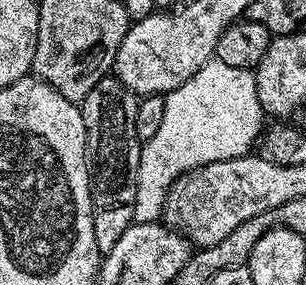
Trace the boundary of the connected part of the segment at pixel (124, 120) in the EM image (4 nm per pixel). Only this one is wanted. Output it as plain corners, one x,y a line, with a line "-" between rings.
110,74
95,82
91,94
87,94
87,98
79,104
91,169
95,244
103,254
109,252
119,238
123,238
123,230
135,223
137,215
137,175
142,145
135,134
138,99
136,92

